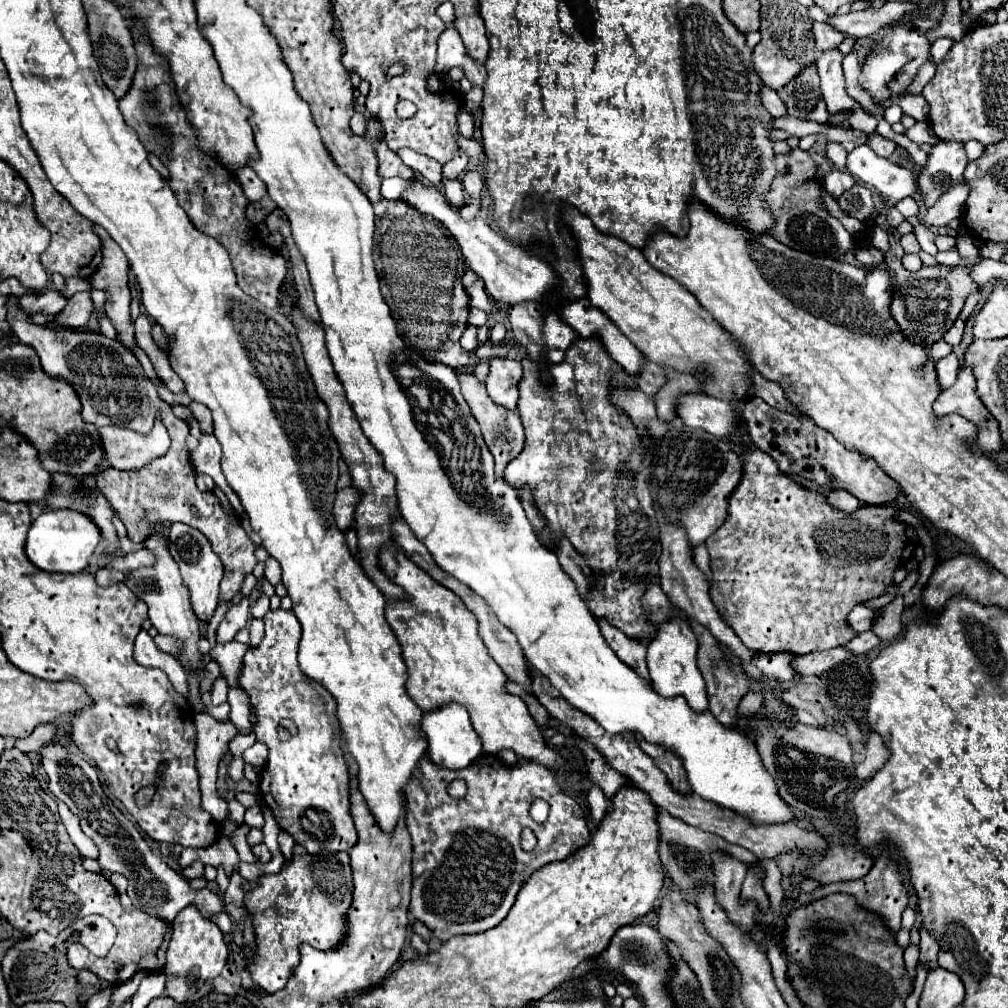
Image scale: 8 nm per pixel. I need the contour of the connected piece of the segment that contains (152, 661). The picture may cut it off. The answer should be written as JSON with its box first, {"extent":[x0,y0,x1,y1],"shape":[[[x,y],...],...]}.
{"extent":[135,629,173,683],"shape":[[[141,629],[135,639],[135,661],[143,667],[155,667],[165,671],[169,681],[173,683],[173,655],[159,651],[145,629]]]}

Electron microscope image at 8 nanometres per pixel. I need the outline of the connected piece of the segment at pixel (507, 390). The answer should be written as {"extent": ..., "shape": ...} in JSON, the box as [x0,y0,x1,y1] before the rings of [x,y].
{"extent":[487,357,521,411],"shape":[[[496,357],[489,361],[489,377],[487,377],[487,393],[491,395],[493,401],[497,401],[501,407],[507,407],[511,411],[515,411],[517,405],[517,383],[521,377],[521,363],[515,359]]]}

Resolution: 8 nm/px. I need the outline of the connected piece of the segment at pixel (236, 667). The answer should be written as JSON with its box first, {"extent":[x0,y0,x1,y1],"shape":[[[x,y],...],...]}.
{"extent":[211,640,249,687],"shape":[[[233,640],[224,646],[215,646],[211,651],[211,659],[215,659],[221,665],[221,673],[225,675],[231,687],[237,687],[237,677],[241,671],[243,655],[248,649],[249,645]]]}

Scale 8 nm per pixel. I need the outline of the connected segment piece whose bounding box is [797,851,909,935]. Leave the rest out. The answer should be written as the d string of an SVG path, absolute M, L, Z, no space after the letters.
M881 851L879 853L873 869L863 879L857 879L857 881L841 881L841 883L831 883L831 885L819 885L813 893L800 893L799 897L797 897L797 905L805 905L805 903L809 903L809 899L815 901L815 899L827 897L831 893L847 893L847 895L853 895L857 899L859 907L877 913L885 921L887 929L891 929L893 935L899 933L899 929L901 929L901 913L907 907L909 895L907 895L907 889L905 889L905 885L901 881L901 875L897 873L897 867L889 859L889 853L887 851Z

